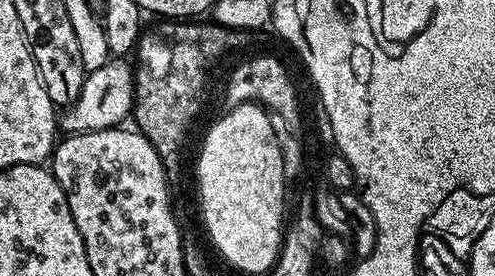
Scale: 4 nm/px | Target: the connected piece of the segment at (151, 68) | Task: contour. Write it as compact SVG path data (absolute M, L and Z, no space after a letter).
M160 20L157 26L152 26L143 31L139 42L136 43L134 58L140 63L134 66L134 101L131 117L136 118L135 129L139 130L146 140L158 152L162 162L176 165L176 149L180 145L180 138L184 131L185 123L194 112L202 108L200 97L204 94L204 85L208 82L208 69L219 58L227 56L231 50L239 51L244 42L249 38L246 30L231 30L219 26L211 20Z

